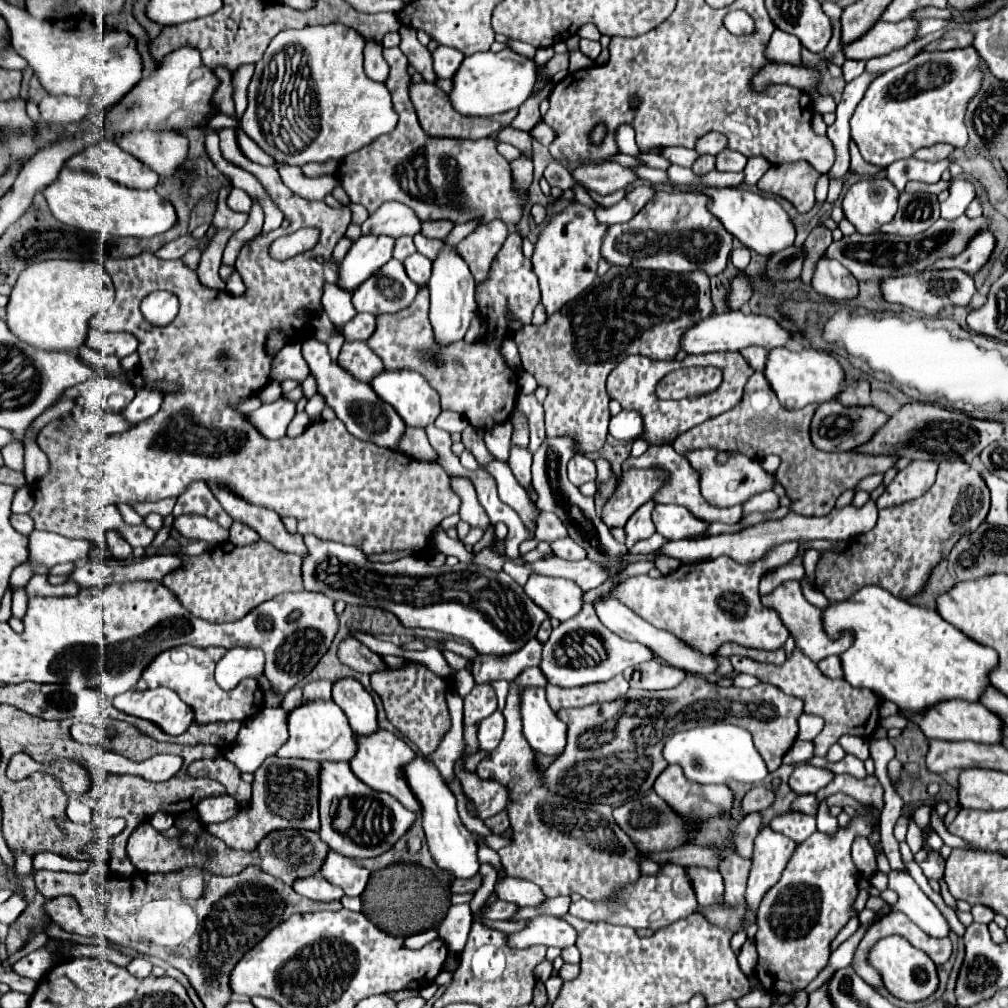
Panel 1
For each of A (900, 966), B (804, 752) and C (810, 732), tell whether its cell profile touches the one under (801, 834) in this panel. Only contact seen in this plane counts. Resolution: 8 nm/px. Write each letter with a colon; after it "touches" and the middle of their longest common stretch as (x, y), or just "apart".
A: apart
B: apart
C: apart

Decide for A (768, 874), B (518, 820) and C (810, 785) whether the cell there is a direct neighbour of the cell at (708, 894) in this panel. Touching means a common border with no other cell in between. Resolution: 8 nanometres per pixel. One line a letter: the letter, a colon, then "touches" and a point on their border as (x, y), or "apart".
A: apart
B: touches (701, 866)
C: apart

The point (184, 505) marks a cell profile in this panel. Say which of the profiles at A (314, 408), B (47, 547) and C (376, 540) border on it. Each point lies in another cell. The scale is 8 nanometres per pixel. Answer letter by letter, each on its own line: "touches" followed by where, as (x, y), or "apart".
A: apart
B: apart
C: touches (190, 483)

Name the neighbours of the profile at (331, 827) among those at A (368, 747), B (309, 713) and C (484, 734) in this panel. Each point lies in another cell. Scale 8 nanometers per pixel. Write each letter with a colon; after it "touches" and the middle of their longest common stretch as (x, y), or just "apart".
A: touches (379, 791)
B: touches (334, 761)
C: apart

